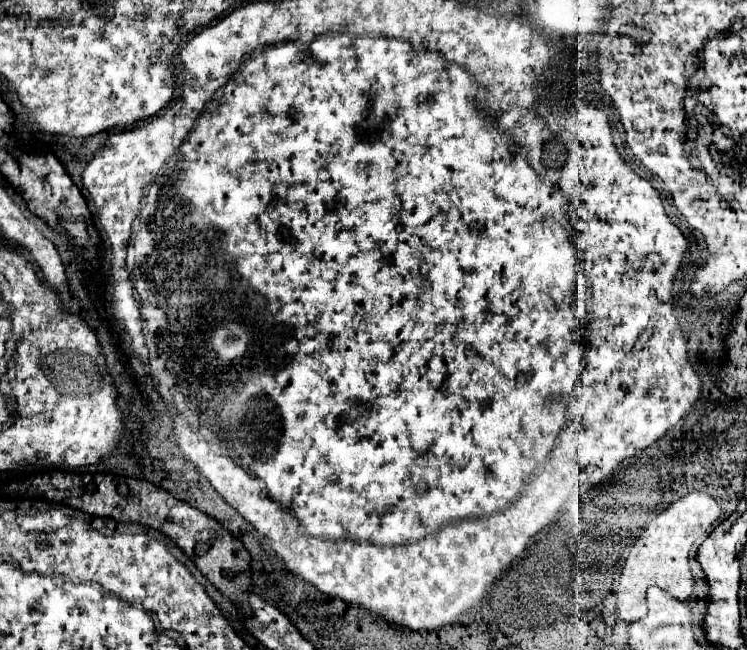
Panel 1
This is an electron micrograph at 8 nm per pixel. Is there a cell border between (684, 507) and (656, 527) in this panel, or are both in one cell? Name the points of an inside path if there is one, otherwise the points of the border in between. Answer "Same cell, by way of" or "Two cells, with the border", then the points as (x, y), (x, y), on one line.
Same cell, by way of (670, 517)

